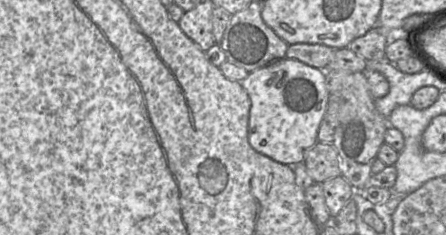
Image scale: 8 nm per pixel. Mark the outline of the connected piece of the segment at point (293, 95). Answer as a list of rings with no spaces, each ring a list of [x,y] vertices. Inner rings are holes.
[[[284,57],[249,72],[240,83],[251,101],[248,123],[251,147],[281,164],[291,167],[303,164],[308,150],[318,142],[318,129],[327,109],[326,71]]]

